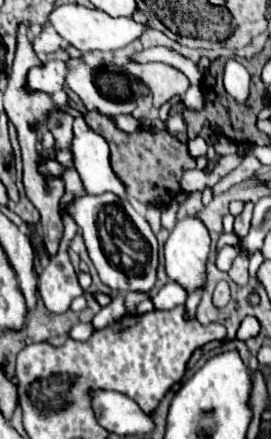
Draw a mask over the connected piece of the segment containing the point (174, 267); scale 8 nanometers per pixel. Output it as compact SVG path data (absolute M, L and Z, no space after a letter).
M187 216L177 222L169 240L165 242L165 270L171 282L177 282L185 292L205 288L207 282L207 256L209 256L209 232L201 220Z

